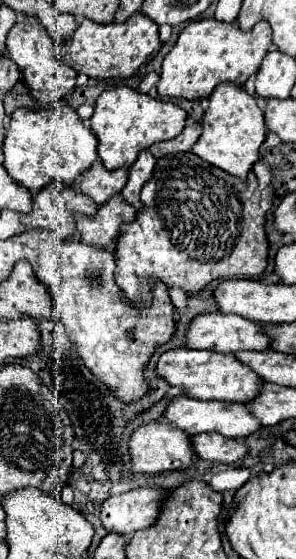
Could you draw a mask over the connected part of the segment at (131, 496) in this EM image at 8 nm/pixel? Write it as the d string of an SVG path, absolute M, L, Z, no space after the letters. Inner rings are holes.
M135 488L111 496L101 506L101 522L109 532L131 536L157 522L165 496L169 496L165 488Z

